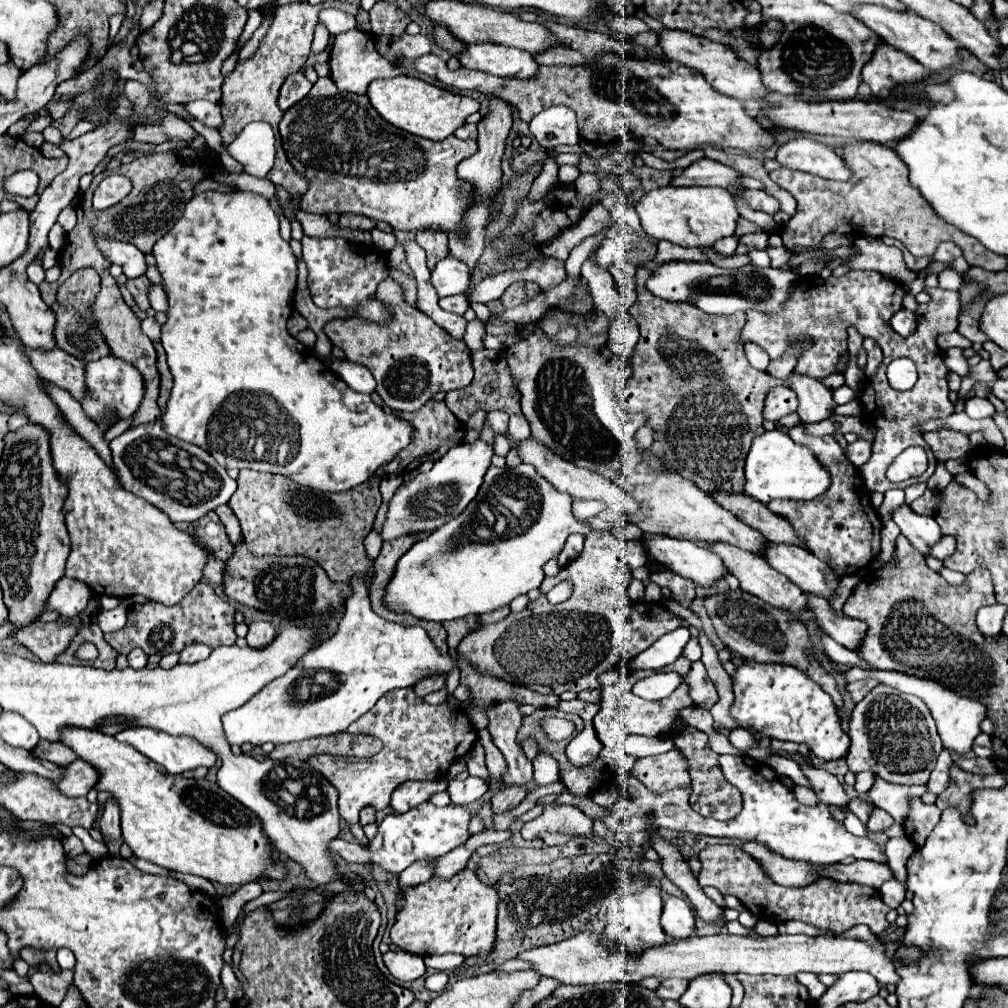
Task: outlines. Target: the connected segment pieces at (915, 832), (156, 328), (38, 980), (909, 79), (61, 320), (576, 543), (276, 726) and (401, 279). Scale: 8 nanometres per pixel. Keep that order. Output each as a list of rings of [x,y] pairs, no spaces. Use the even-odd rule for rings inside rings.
[[[908,798],[910,802],[910,814],[904,822],[906,836],[914,842],[916,848],[922,848],[926,842],[926,836],[932,832],[932,828],[940,820],[940,810],[936,804],[924,804],[922,798]]]
[[[146,318],[146,320],[142,320],[142,332],[144,332],[152,342],[160,342],[160,324],[156,322],[156,318]]]
[[[40,970],[30,978],[30,984],[44,1002],[50,1006],[60,1006],[68,992],[68,986],[72,984],[72,970],[62,970],[60,974],[48,974]]]
[[[884,42],[876,48],[872,60],[862,70],[862,80],[870,84],[874,98],[886,98],[896,88],[924,82],[930,76],[932,72],[922,64]]]
[[[80,268],[62,286],[59,286],[58,292],[56,292],[56,300],[52,305],[54,314],[56,314],[56,320],[58,320],[56,322],[58,348],[62,348],[64,352],[76,356],[82,362],[100,360],[100,358],[112,354],[108,350],[108,344],[104,342],[104,336],[96,328],[92,312],[90,312],[90,306],[96,300],[98,292],[100,292],[100,276],[96,274],[96,270]]]
[[[572,534],[568,536],[568,544],[564,546],[562,554],[558,556],[558,566],[566,566],[568,562],[572,562],[572,558],[578,558],[580,552],[582,552],[582,546],[584,546],[584,536],[582,534]]]
[[[352,576],[350,588],[352,588],[352,596],[346,600],[346,612],[344,618],[340,620],[338,632],[332,638],[324,640],[318,648],[310,650],[292,670],[270,682],[248,704],[222,716],[226,738],[230,744],[238,744],[238,746],[242,746],[244,742],[252,742],[254,746],[260,746],[264,742],[288,744],[306,738],[338,734],[344,732],[362,714],[372,710],[372,706],[386,692],[414,686],[432,674],[440,674],[440,676],[450,674],[450,670],[454,668],[454,658],[450,654],[442,654],[424,628],[386,622],[384,618],[374,614],[370,608],[370,598],[364,578]]]
[[[390,269],[389,277],[401,285],[404,291],[404,299],[411,306],[416,305],[417,286],[414,278],[405,275],[404,273]]]

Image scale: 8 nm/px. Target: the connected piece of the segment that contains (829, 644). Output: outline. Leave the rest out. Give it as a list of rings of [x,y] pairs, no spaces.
[[[823,630],[821,632],[821,641],[825,648],[826,654],[831,660],[837,663],[850,665],[851,667],[859,667],[863,670],[874,670],[875,668],[862,660],[856,652],[852,652],[834,641]]]

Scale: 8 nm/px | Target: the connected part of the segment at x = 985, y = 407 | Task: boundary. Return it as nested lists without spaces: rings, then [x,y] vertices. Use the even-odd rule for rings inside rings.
[[[970,398],[966,402],[966,414],[970,418],[986,418],[986,416],[992,416],[994,414],[994,406],[990,404],[988,398]]]

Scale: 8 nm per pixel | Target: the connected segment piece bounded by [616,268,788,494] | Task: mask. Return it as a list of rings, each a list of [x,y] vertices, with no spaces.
[[[638,268],[634,274],[636,282],[636,302],[630,308],[632,316],[640,326],[640,340],[634,346],[630,360],[634,366],[634,378],[626,382],[626,388],[618,390],[618,404],[630,414],[644,414],[646,424],[652,428],[652,416],[658,436],[654,436],[654,454],[662,456],[662,462],[680,472],[680,476],[694,482],[706,494],[718,492],[744,492],[744,458],[750,450],[756,434],[764,434],[764,398],[768,390],[776,384],[788,384],[770,376],[768,372],[758,372],[746,360],[744,348],[738,344],[740,330],[746,322],[744,312],[730,316],[706,314],[690,304],[676,304],[662,300],[646,290],[646,280],[650,276],[648,268]]]

